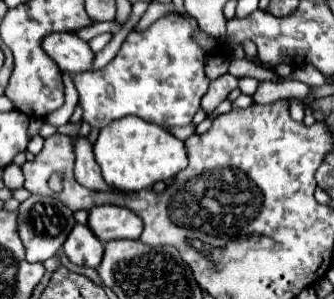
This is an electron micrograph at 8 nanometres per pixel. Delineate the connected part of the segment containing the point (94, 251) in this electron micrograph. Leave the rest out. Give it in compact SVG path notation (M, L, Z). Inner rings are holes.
M75 224L69 238L63 244L63 252L73 264L97 268L103 258L103 244L95 238L87 224Z

